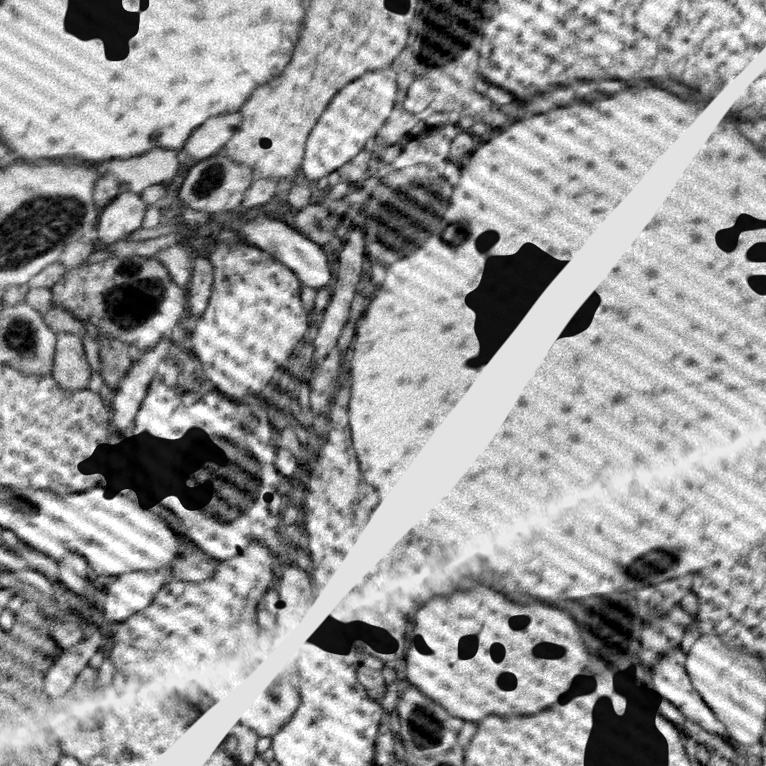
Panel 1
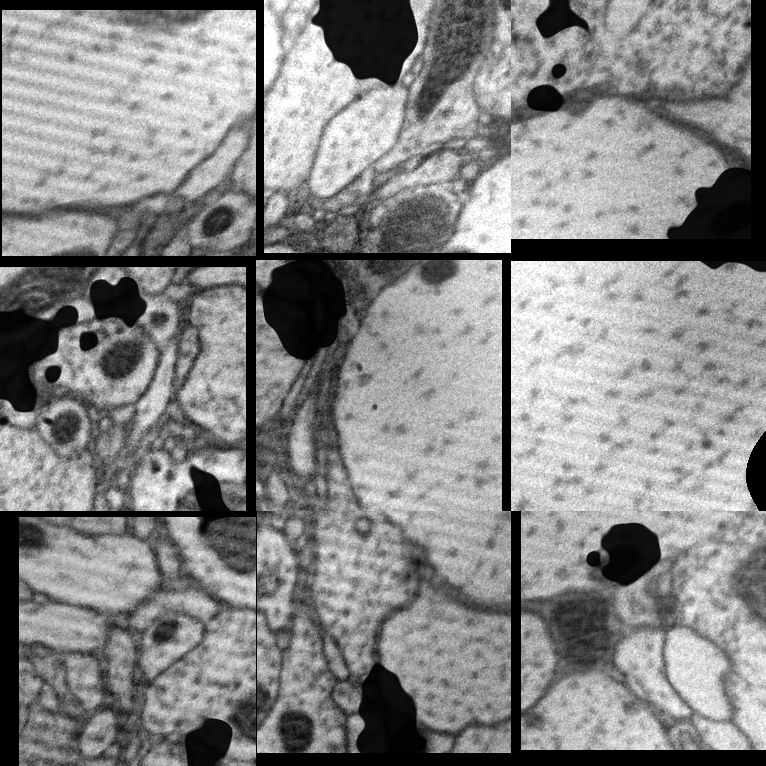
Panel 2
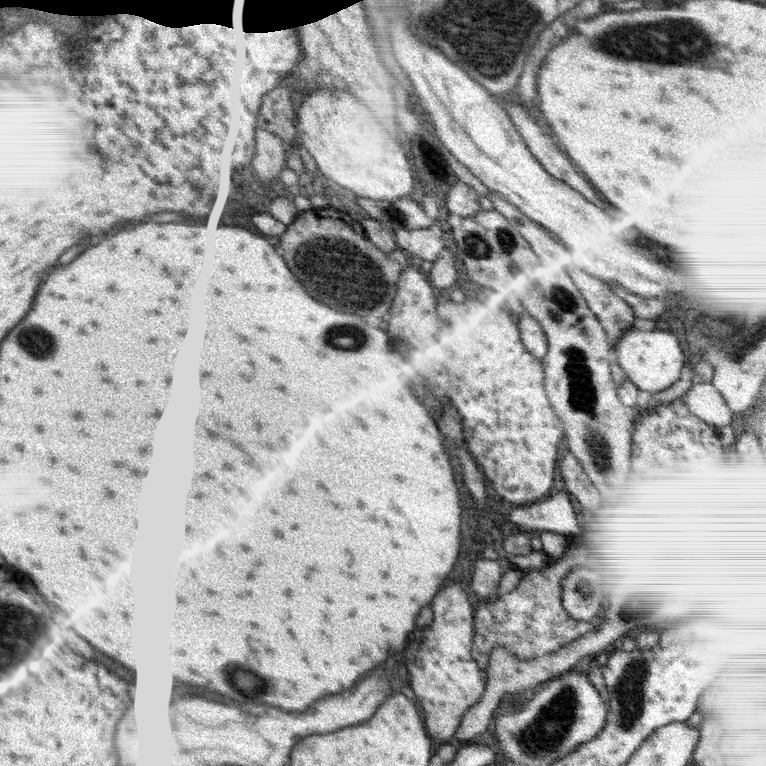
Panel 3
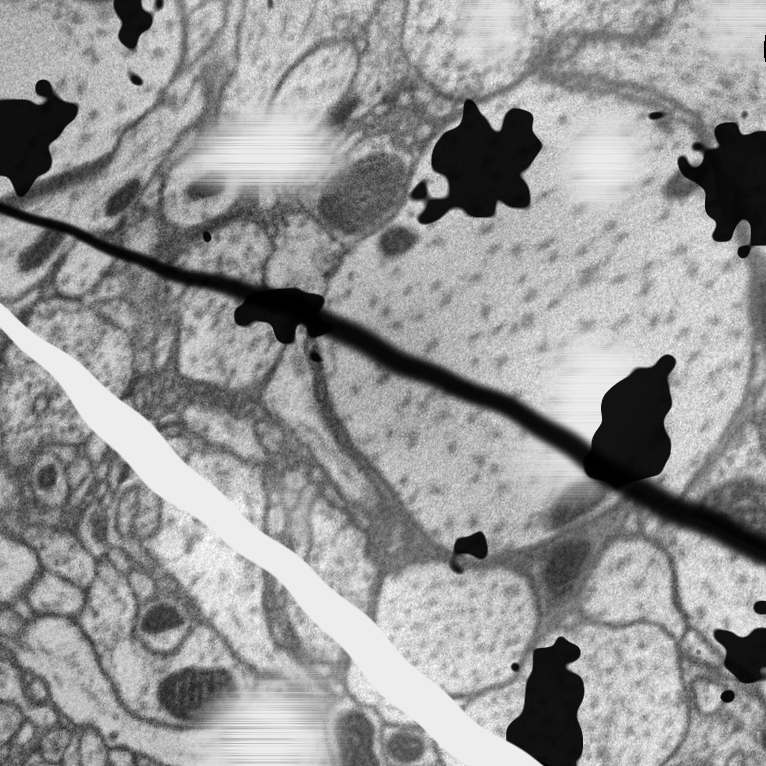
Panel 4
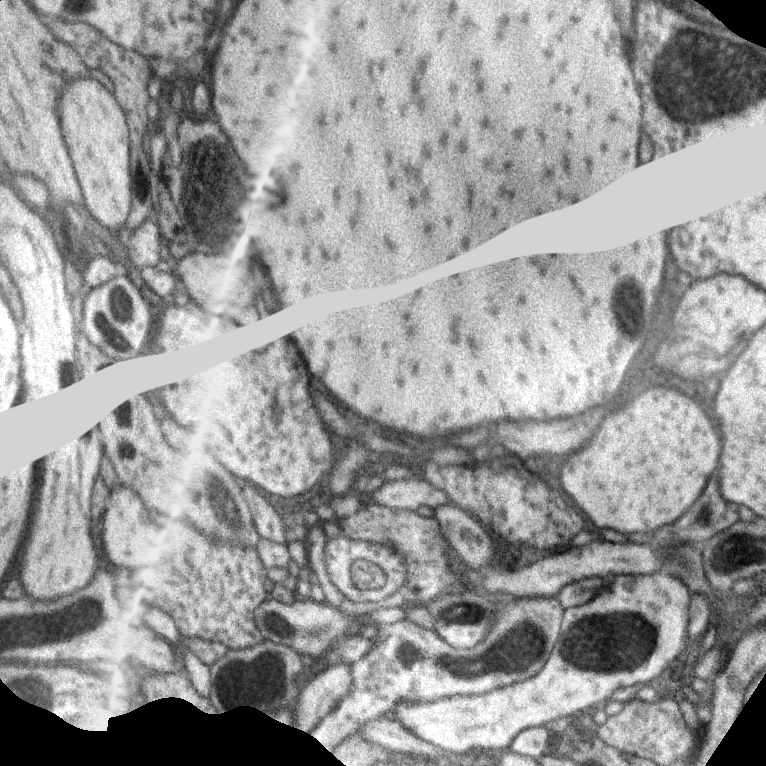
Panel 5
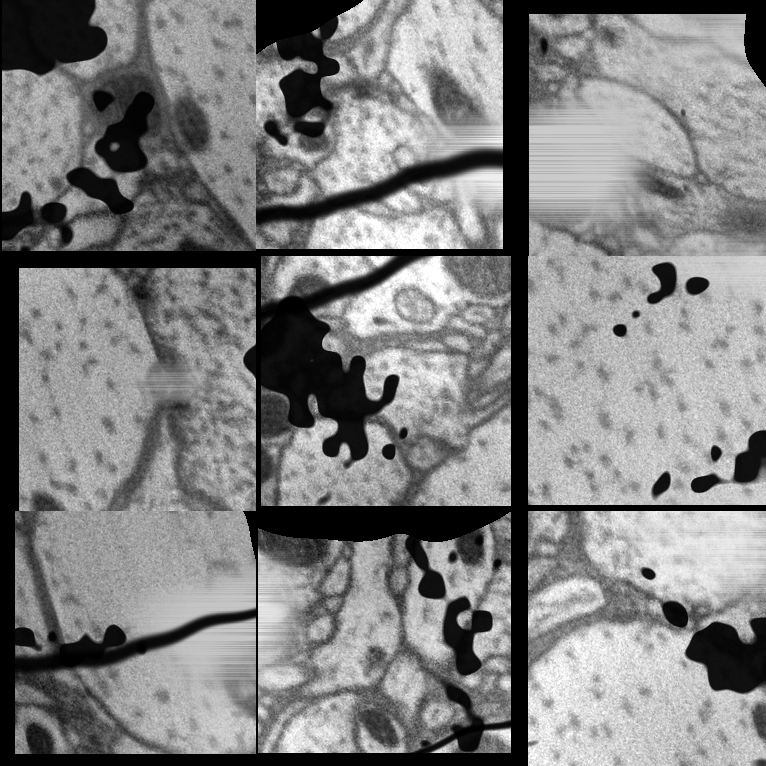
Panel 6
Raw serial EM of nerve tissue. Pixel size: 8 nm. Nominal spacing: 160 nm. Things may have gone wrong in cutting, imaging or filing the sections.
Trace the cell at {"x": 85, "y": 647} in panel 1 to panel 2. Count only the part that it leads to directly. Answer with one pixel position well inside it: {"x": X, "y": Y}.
{"x": 104, "y": 729}

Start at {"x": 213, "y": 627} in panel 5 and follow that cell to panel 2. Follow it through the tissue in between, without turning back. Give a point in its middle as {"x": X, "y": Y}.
{"x": 112, "y": 374}

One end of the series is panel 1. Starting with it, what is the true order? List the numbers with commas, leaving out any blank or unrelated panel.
1, 2, 6, 4, 5, 3

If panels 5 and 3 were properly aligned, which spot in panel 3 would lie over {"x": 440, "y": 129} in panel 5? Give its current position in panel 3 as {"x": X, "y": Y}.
{"x": 207, "y": 457}

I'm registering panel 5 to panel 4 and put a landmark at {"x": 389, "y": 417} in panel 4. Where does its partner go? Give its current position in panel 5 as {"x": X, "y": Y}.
{"x": 442, "y": 362}

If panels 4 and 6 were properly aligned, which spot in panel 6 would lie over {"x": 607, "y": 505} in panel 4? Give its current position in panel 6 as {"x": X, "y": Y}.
{"x": 178, "y": 132}

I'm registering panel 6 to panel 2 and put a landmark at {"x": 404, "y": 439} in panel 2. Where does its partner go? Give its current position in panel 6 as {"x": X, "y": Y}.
{"x": 599, "y": 711}

